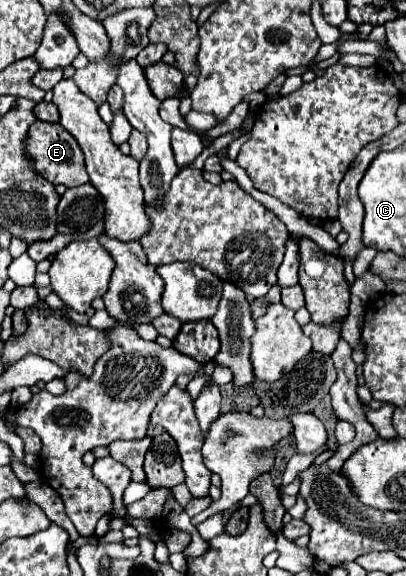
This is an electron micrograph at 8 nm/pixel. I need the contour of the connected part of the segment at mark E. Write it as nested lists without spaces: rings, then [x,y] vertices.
[[[37,120],[35,126],[29,128],[29,140],[27,140],[25,150],[35,160],[37,172],[43,174],[43,178],[47,178],[49,182],[65,184],[67,188],[81,186],[81,184],[89,182],[89,174],[85,170],[85,162],[83,162],[83,152],[79,148],[77,140],[61,124]]]

